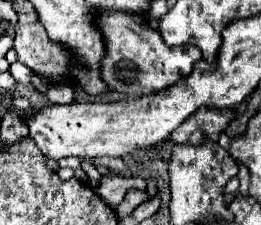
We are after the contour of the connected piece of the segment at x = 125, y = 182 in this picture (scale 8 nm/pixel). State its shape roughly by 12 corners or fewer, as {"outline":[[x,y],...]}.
{"outline":[[104,176],[96,192],[116,208],[130,188],[146,188],[144,180]]}

